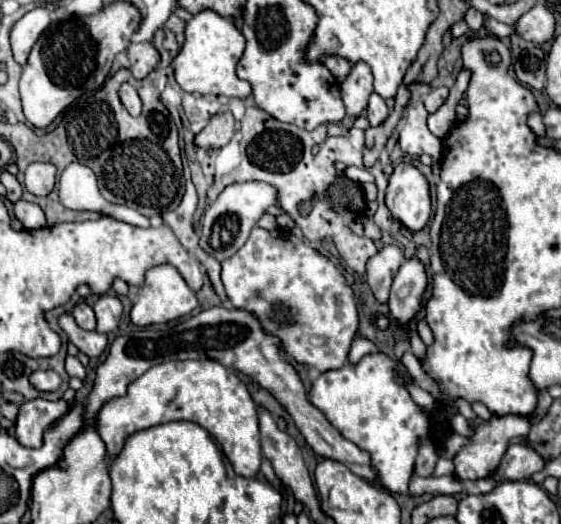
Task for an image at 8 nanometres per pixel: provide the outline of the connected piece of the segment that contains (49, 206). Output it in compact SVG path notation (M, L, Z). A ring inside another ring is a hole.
M23 188L23 200L37 202L45 210L49 226L55 226L59 222L81 222L81 220L97 220L99 218L99 214L95 214L95 212L75 212L75 210L61 206L61 202L57 198L57 188L53 188L53 192L45 198L37 198Z

